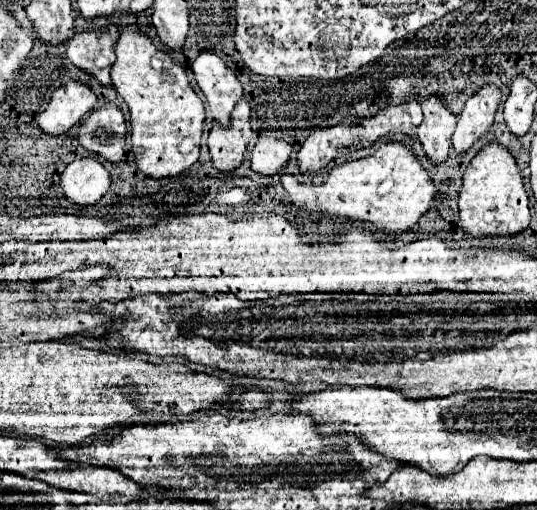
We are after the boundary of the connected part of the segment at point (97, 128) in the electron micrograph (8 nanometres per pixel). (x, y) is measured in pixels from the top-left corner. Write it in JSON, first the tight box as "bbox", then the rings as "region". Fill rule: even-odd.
{"bbox":[77,105,125,163],"region":[[[105,105],[91,111],[79,127],[77,141],[93,155],[109,163],[121,163],[125,155],[125,119],[119,107]]]}

